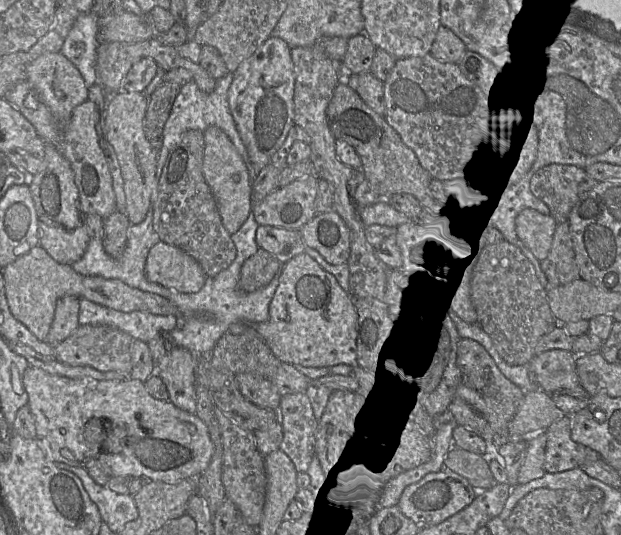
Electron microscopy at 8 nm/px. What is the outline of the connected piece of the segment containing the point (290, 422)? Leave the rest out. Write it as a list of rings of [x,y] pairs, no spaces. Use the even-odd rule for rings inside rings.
[[[307,393],[282,396],[279,409],[274,412],[280,417],[283,427],[283,440],[280,444],[280,449],[293,461],[298,472],[307,471],[313,457],[316,456],[316,433],[319,422],[314,415]]]

